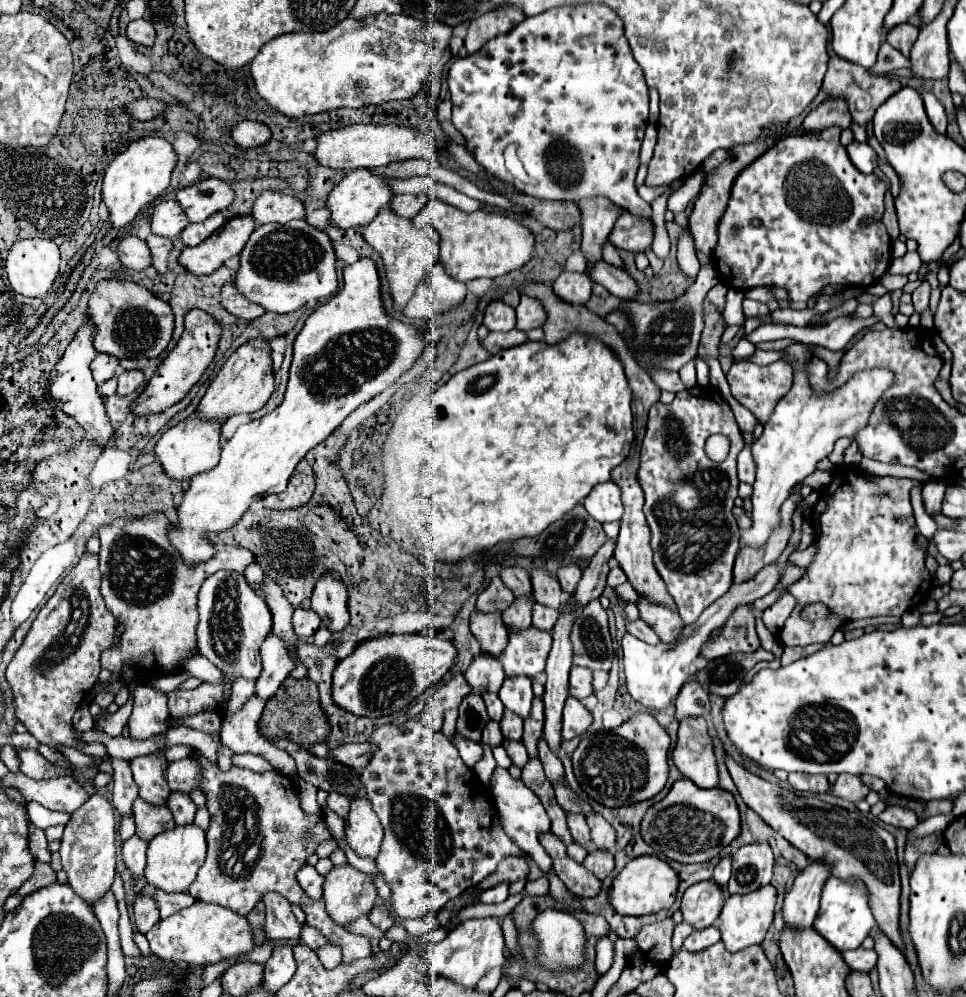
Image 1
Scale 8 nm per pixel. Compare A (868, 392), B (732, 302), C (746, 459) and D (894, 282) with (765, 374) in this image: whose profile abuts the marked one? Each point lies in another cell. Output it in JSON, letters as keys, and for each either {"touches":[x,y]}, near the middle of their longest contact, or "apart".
{"A":{"touches":[786,392]},"B":"apart","C":"apart","D":"apart"}

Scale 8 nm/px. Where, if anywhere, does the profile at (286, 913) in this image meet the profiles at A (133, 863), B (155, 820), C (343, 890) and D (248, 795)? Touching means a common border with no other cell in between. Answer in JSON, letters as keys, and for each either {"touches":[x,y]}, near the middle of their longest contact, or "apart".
{"A":"apart","B":"apart","C":"apart","D":{"touches":[279,894]}}

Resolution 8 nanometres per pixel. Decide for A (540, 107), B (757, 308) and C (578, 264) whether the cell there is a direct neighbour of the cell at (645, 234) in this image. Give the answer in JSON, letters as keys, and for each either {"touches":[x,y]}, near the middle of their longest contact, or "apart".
{"A":{"touches":[637,214]},"B":"apart","C":"apart"}

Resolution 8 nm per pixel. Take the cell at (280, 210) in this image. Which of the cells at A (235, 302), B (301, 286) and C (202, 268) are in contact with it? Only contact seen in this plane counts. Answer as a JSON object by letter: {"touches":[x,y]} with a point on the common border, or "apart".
{"A":"apart","B":{"touches":[279,223]},"C":{"touches":[254,219]}}

